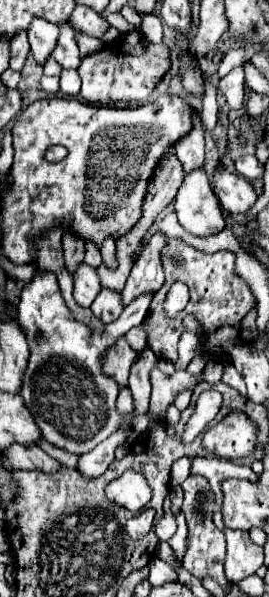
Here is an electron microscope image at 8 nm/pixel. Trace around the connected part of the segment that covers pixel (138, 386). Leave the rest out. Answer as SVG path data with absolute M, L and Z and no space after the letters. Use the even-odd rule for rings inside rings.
M146 347L140 353L140 359L132 365L128 385L130 385L132 393L134 393L134 411L136 413L148 413L148 403L150 403L150 379L148 379L148 373L156 363L158 363L158 359Z

